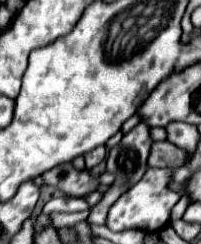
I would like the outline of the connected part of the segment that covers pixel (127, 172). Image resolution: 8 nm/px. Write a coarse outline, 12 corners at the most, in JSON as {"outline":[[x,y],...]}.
{"outline":[[139,122],[109,150],[115,184],[91,208],[89,224],[105,226],[111,204],[143,178],[153,144]]}

